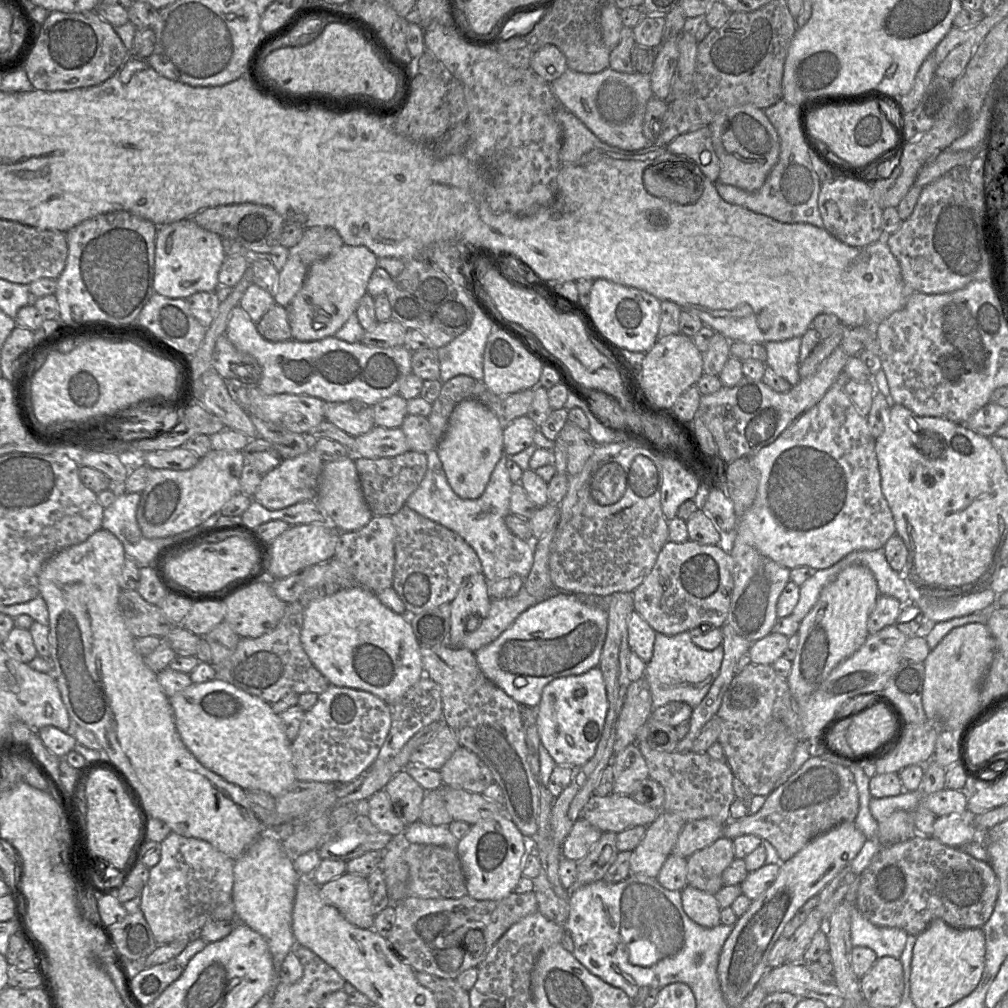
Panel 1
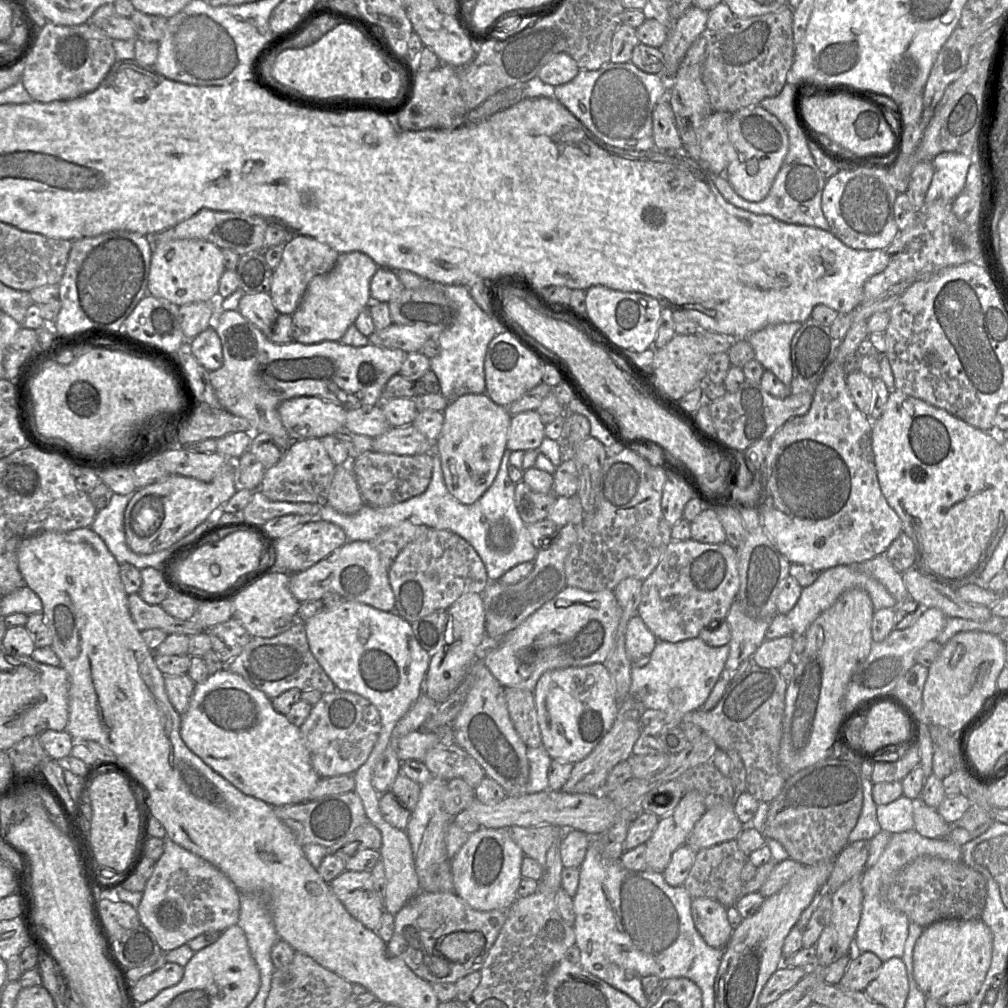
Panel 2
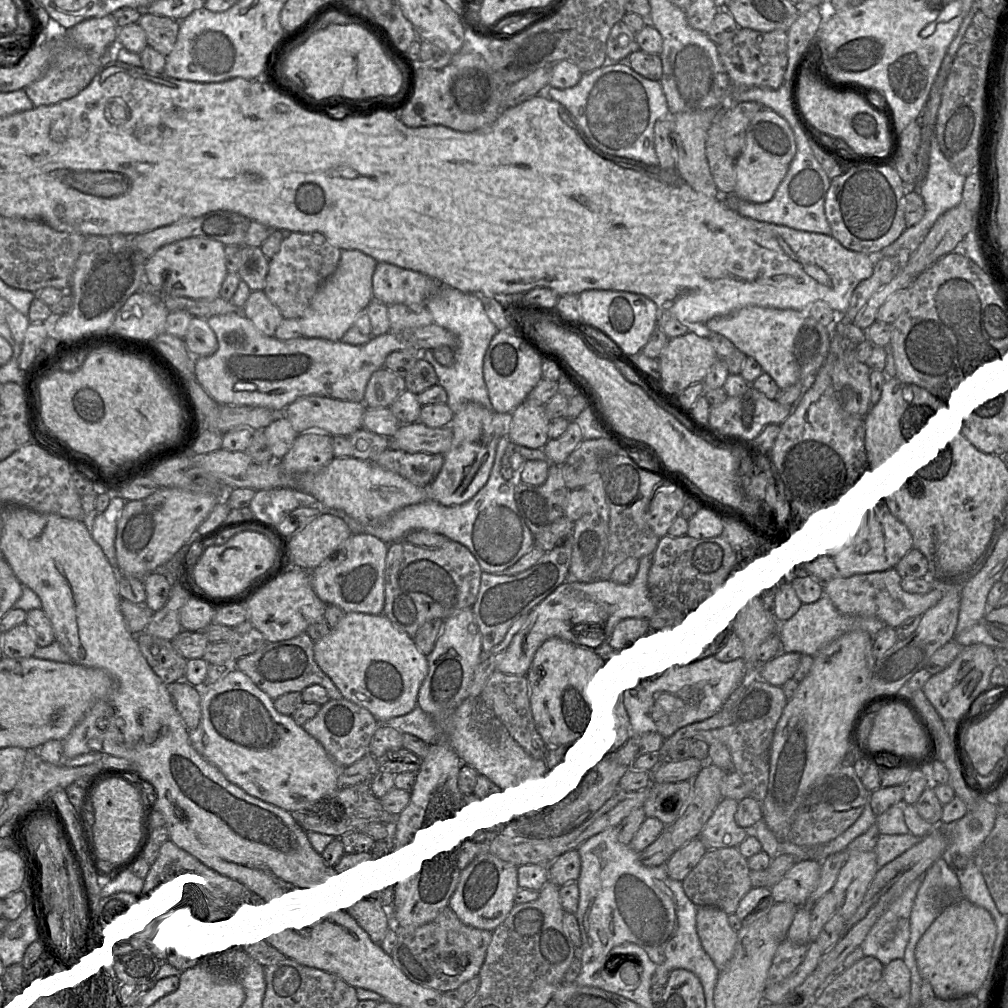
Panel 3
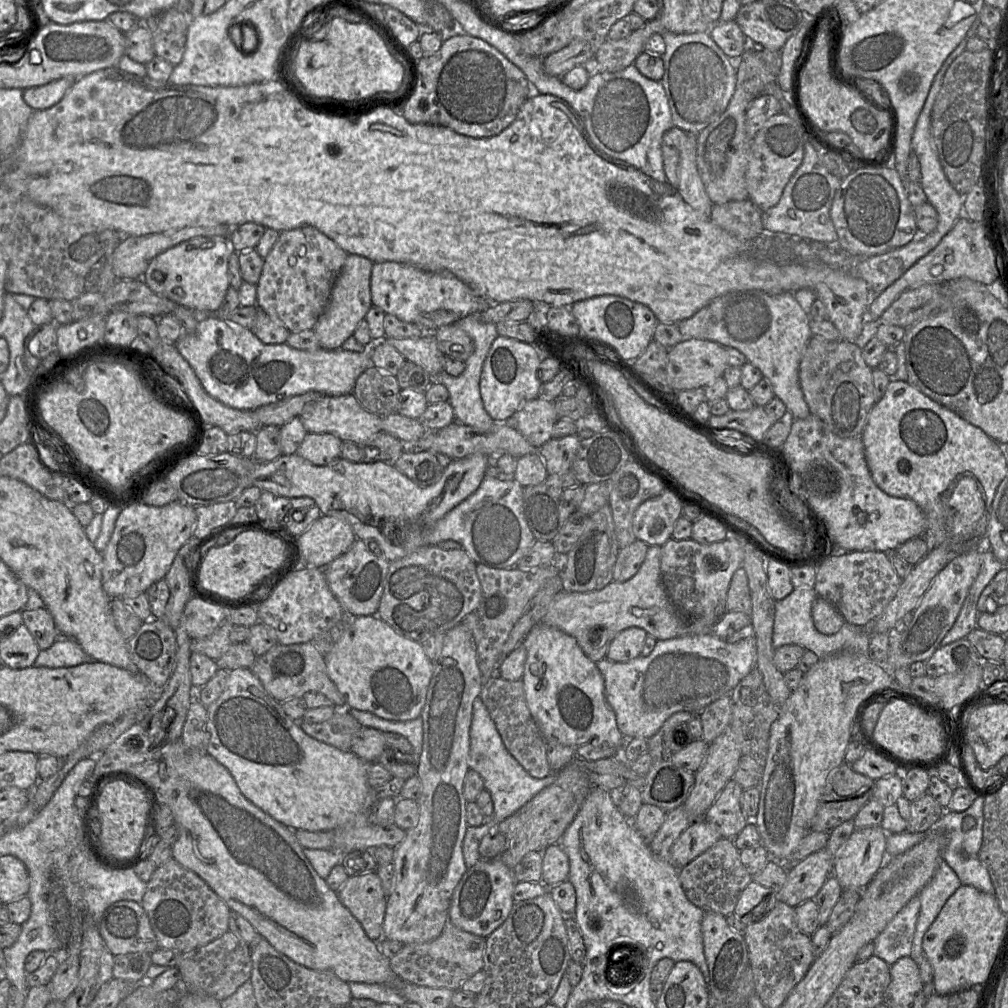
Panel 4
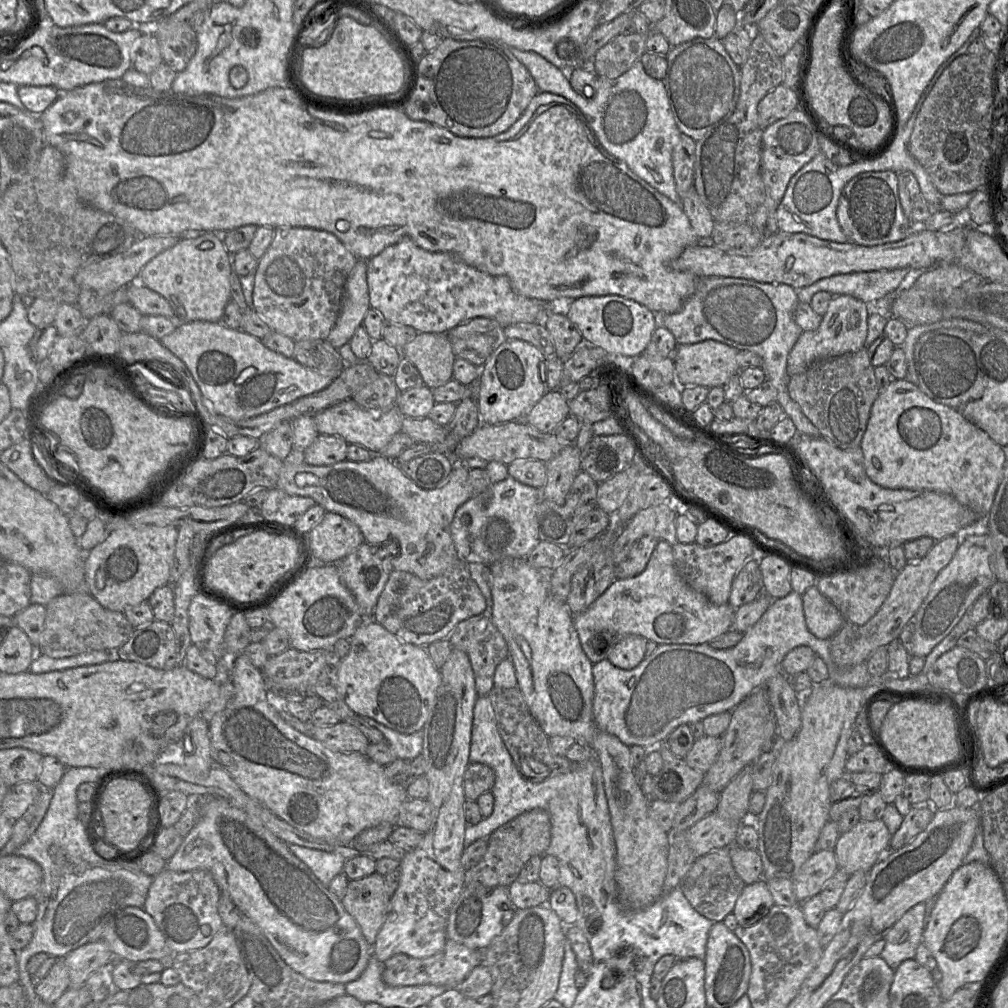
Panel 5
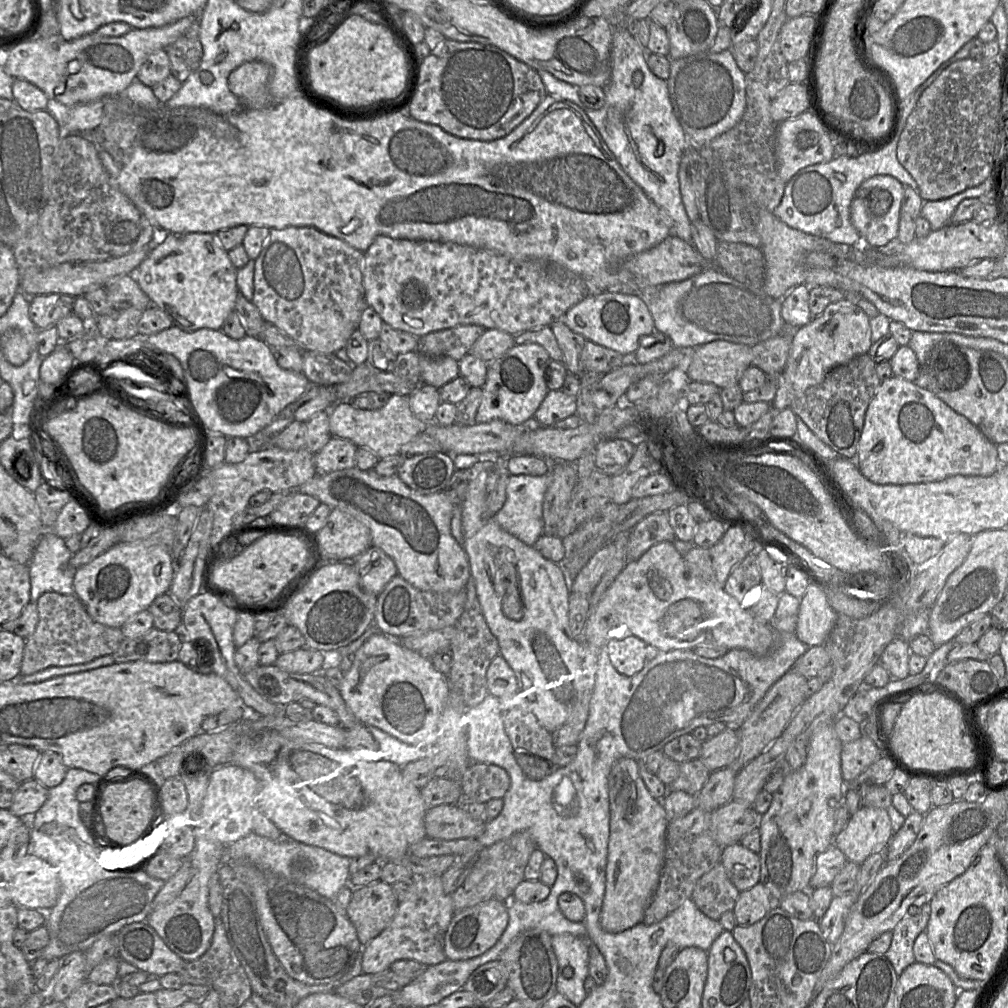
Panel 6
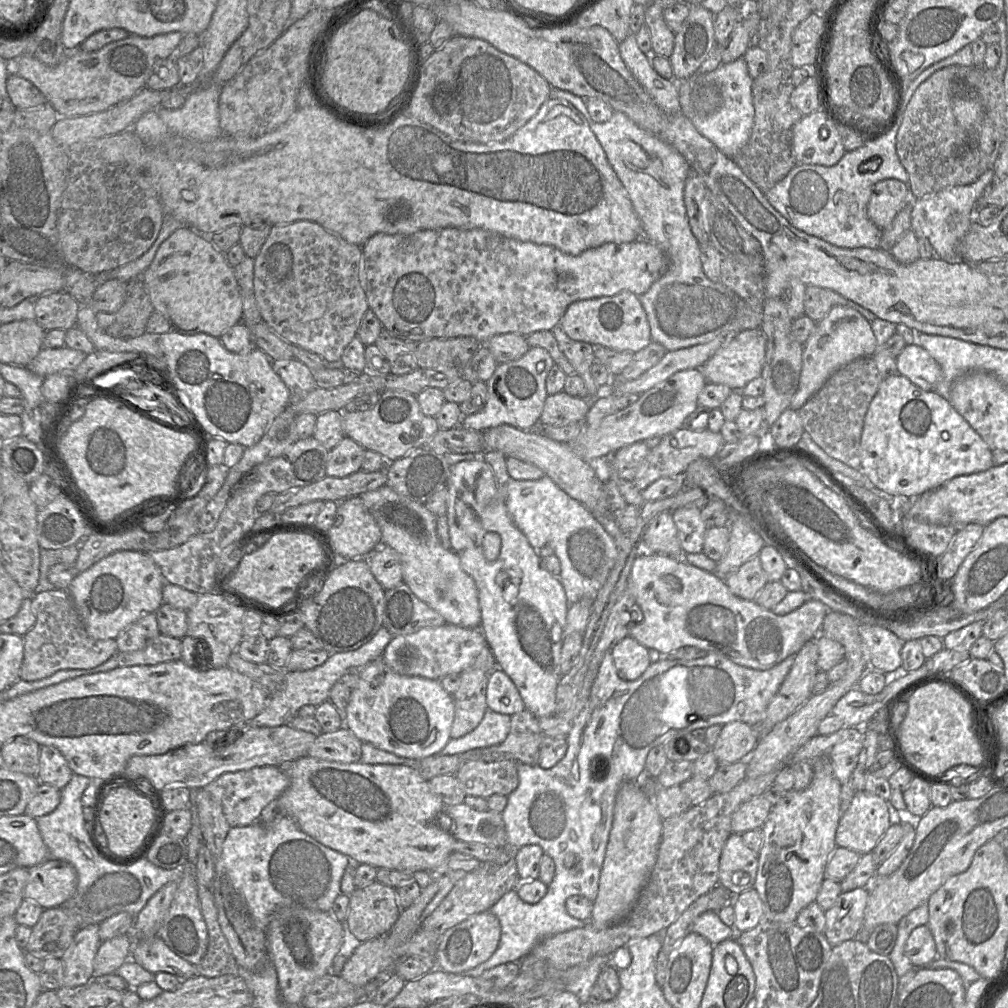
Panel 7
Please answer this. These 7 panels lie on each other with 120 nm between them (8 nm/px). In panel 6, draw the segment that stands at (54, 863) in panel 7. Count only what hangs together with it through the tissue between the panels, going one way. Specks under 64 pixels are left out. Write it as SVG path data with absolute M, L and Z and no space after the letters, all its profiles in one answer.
M32 855L26 856L19 867L17 873L10 883L10 898L16 903L29 908L39 910L49 910L54 905L59 893L58 872L47 861Z

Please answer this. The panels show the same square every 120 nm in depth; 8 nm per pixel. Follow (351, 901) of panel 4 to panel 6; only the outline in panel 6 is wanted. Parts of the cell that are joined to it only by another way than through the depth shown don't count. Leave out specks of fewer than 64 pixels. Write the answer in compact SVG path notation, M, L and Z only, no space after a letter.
M378 879L353 887L345 913L365 946L391 923L397 909L398 899L392 886Z

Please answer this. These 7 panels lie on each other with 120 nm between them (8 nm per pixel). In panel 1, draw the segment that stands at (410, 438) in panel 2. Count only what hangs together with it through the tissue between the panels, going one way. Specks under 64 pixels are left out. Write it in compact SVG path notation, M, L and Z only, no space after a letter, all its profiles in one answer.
M375 425L369 432L354 438L354 460L359 457L394 457L409 451L408 441L401 427L383 428Z

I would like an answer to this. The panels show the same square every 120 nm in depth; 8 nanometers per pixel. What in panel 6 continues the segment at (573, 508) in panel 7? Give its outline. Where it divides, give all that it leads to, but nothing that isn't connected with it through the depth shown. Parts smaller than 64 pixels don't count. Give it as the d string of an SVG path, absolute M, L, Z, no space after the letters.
M510 474L506 488L506 502L494 517L503 530L529 547L534 547L544 535L543 502L548 485L549 474L543 477Z

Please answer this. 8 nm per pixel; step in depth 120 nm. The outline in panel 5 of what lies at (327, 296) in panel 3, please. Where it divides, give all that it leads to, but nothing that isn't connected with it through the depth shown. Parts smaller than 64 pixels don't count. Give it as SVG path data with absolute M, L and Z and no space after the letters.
M357 259L345 284L339 317L327 341L337 350L349 343L356 329L363 324L369 309L367 260Z

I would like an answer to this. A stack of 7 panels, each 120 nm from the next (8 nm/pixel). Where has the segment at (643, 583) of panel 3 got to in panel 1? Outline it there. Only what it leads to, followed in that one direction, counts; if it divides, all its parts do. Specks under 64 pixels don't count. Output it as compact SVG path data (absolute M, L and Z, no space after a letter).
M556 591L522 612L493 642L476 651L476 661L484 675L517 703L537 708L548 683L557 678L583 674L599 666L607 626L606 609L589 605L576 594Z

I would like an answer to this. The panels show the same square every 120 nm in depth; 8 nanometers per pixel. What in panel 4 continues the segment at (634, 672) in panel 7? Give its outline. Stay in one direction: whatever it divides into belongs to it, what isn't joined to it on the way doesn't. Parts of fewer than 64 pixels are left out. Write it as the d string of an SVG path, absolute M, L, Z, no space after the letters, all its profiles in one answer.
M638 627L619 632L609 643L607 658L613 662L628 662L641 655L648 633Z

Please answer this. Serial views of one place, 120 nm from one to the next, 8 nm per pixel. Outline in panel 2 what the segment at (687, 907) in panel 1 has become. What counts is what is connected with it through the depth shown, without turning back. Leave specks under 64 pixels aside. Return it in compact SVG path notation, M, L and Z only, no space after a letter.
M706 897L692 898L691 915L695 928L707 945L724 949L730 941L732 928L727 920L727 908Z

